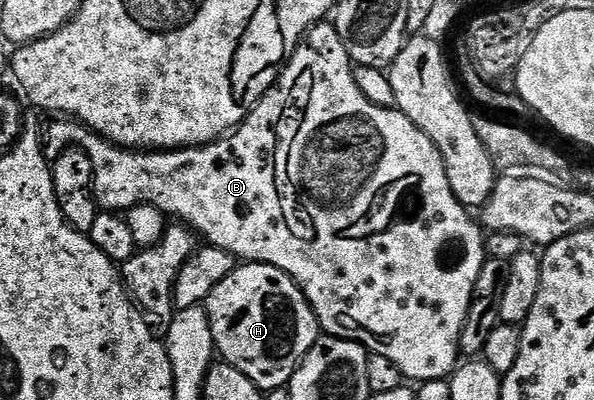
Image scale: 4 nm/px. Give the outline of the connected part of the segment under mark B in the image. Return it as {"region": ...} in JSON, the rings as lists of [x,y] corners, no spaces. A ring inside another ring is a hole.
{"region":[[[320,23],[314,25],[312,29],[307,31],[302,41],[295,46],[293,52],[288,56],[285,64],[282,66],[279,80],[271,86],[271,90],[265,94],[260,101],[252,107],[251,114],[241,122],[238,129],[222,136],[218,141],[212,141],[210,145],[193,145],[190,149],[169,149],[166,151],[140,151],[137,149],[124,149],[122,145],[114,145],[111,141],[106,141],[104,137],[97,133],[92,133],[86,125],[80,125],[74,119],[59,119],[56,125],[51,125],[47,129],[47,137],[45,133],[45,152],[48,158],[54,159],[62,155],[67,149],[80,149],[85,151],[85,155],[89,155],[89,163],[93,163],[93,191],[95,192],[95,201],[99,204],[100,210],[103,211],[126,211],[137,207],[138,205],[152,205],[157,207],[169,219],[182,223],[191,230],[192,233],[198,235],[206,244],[216,245],[221,251],[229,251],[240,262],[258,263],[260,265],[272,265],[281,271],[285,271],[285,275],[289,275],[297,283],[297,287],[301,287],[301,291],[305,295],[305,299],[309,299],[309,303],[313,307],[313,311],[319,320],[319,328],[326,336],[340,337],[346,341],[356,341],[358,345],[367,348],[368,353],[376,353],[377,355],[387,356],[391,362],[397,366],[397,371],[401,371],[404,378],[411,383],[422,383],[425,381],[442,381],[450,378],[455,372],[461,361],[459,351],[459,340],[461,339],[461,331],[467,322],[469,315],[469,307],[473,299],[473,287],[477,283],[477,275],[481,275],[481,267],[485,260],[485,233],[482,228],[470,217],[468,206],[462,205],[457,199],[457,195],[453,195],[453,187],[449,187],[449,175],[445,175],[445,163],[441,159],[441,155],[437,151],[437,147],[418,127],[412,123],[402,113],[399,108],[392,107],[386,109],[377,103],[369,103],[369,99],[365,99],[365,95],[361,95],[361,87],[357,87],[355,82],[355,70],[351,56],[345,51],[345,43],[341,43],[341,39],[337,35],[334,24]]]}

